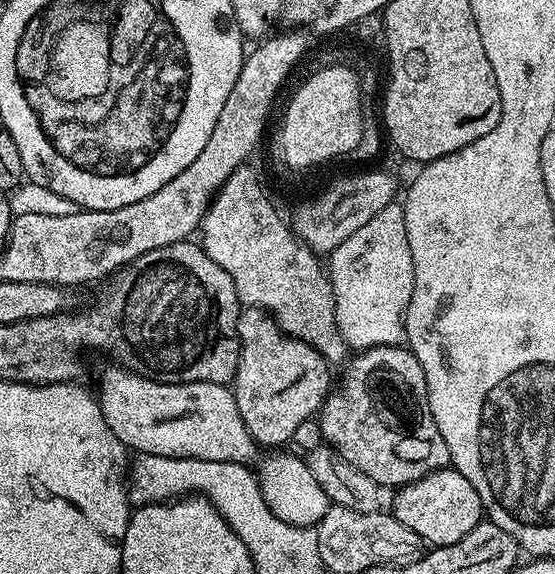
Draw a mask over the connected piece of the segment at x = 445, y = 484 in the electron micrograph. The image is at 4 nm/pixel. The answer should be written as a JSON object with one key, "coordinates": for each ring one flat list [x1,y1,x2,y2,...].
{"coordinates":[[452,468,431,472,411,484,400,487,394,494,397,495,394,498,392,495,391,498,393,517,399,520,399,524,418,534,422,543,433,548,450,546,463,540,463,536,467,536,471,528,483,521,479,492,471,488,471,480,467,480,467,476]]}

